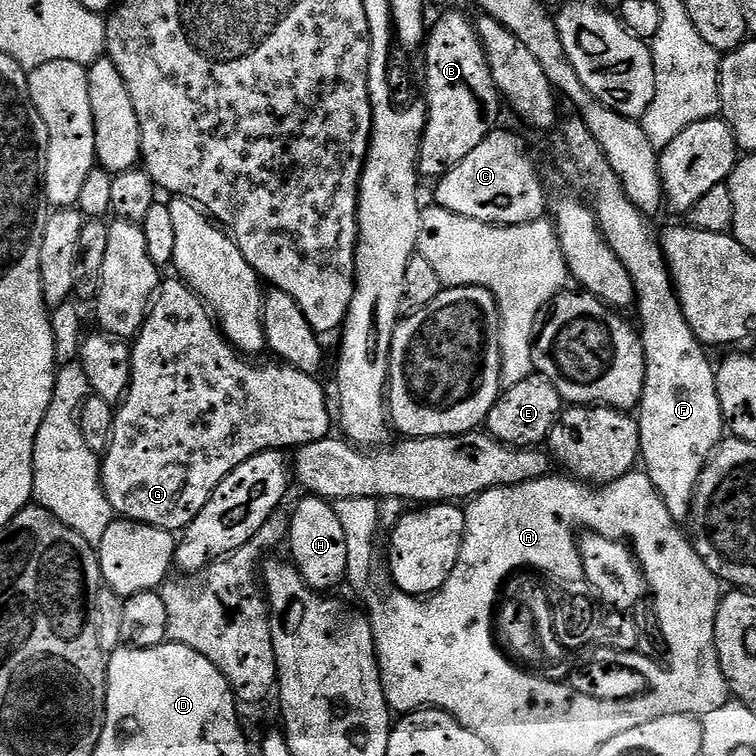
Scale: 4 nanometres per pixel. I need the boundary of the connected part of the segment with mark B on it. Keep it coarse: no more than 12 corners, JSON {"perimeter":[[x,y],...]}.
{"perimeter":[[460,12],[423,45],[421,177],[448,173],[497,127],[476,25]]}

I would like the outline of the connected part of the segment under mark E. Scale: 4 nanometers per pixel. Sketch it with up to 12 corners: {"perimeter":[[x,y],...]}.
{"perimeter":[[533,374],[501,391],[489,436],[512,448],[547,441],[562,401]]}

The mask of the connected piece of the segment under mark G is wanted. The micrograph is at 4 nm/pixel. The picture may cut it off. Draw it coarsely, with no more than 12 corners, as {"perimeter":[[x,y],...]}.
{"perimeter":[[183,280],[131,341],[100,481],[180,534],[259,452],[333,435]]}

